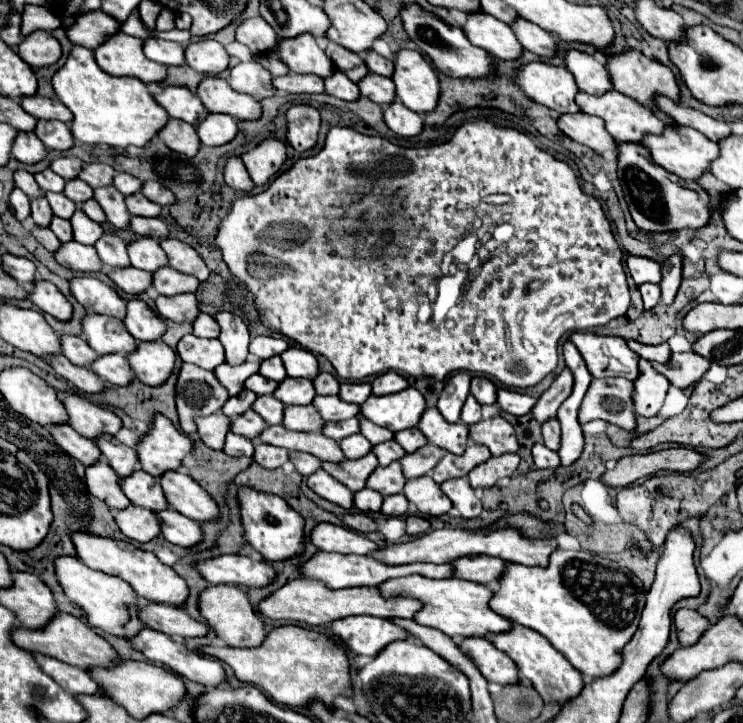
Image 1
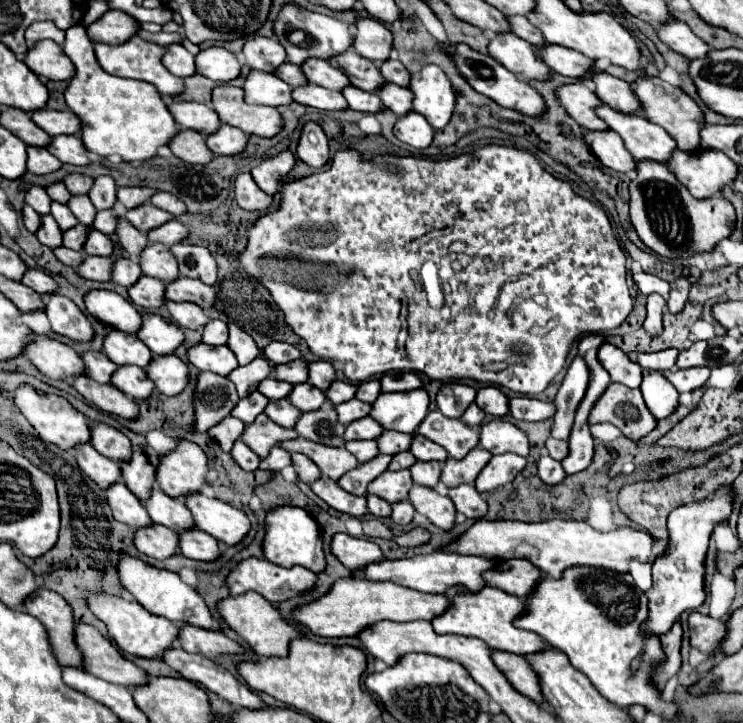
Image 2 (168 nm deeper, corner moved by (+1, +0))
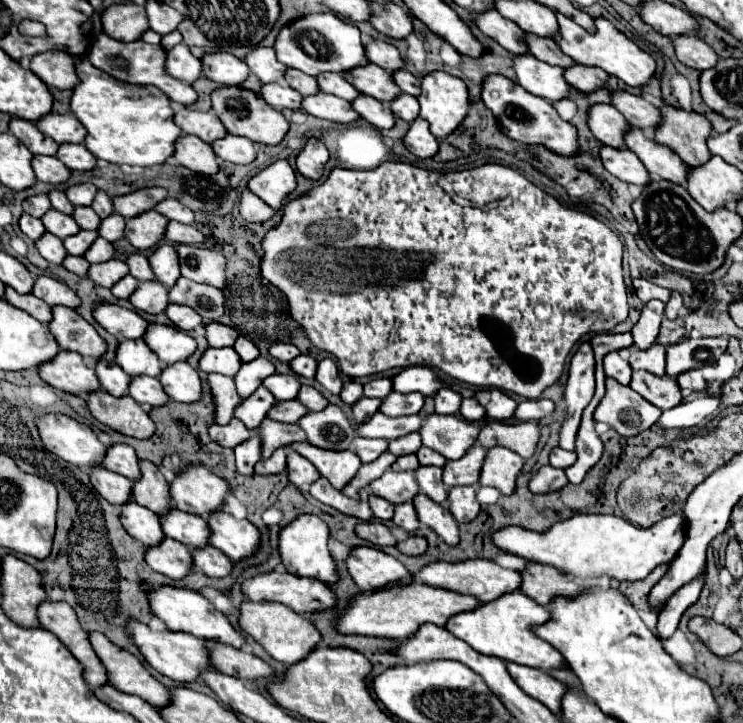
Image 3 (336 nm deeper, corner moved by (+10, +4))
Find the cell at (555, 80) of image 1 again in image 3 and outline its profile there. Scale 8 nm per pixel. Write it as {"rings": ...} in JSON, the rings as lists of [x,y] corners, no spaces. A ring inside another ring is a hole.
{"rings":[[[608,104],[592,106],[588,112],[588,126],[602,144],[618,148],[618,150],[626,148],[624,136],[630,124],[614,106],[608,106]]]}

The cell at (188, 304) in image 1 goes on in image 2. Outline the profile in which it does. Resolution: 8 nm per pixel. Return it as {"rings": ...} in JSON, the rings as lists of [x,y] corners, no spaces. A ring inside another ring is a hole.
{"rings":[[[165,300],[165,306],[173,318],[175,324],[179,324],[181,328],[191,328],[191,330],[197,330],[197,328],[203,328],[209,318],[207,314],[203,312],[203,308],[199,308],[197,304],[191,304],[191,302],[173,302],[173,300]]]}

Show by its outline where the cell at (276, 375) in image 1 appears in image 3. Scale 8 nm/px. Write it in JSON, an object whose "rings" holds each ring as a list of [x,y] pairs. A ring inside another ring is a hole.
{"rings":[[[298,356],[298,358],[294,358],[292,362],[290,362],[290,366],[292,366],[292,370],[294,370],[294,374],[298,374],[298,376],[304,376],[304,378],[314,378],[314,372],[316,372],[316,368],[318,368],[318,362],[314,360],[314,358],[310,358],[310,356]]]}

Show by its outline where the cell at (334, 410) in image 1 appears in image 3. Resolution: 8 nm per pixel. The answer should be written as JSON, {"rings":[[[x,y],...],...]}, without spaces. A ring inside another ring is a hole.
{"rings":[[[362,398],[360,402],[356,402],[352,406],[352,414],[354,414],[354,420],[358,424],[364,424],[366,420],[370,420],[370,416],[374,416],[374,412],[378,412],[382,400],[378,398]]]}

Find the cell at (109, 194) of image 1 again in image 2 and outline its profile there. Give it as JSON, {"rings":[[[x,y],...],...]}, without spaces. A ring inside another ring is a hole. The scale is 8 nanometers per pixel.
{"rings":[[[119,218],[115,234],[119,236],[121,246],[129,252],[131,260],[137,260],[139,252],[147,246],[147,236],[143,232],[139,232],[137,228],[133,228],[133,224],[127,224],[125,218]]]}

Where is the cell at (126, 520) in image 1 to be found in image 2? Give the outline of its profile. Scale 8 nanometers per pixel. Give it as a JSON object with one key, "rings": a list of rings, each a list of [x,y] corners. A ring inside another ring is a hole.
{"rings":[[[155,522],[149,528],[137,528],[133,542],[139,552],[159,560],[173,556],[179,546],[177,534],[171,532],[167,526],[163,528],[161,524],[155,524]]]}

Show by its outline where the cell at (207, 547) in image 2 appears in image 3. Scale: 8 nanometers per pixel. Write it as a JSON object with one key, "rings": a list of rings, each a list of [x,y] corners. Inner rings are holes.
{"rings":[[[206,546],[198,552],[194,550],[194,568],[210,578],[226,578],[232,572],[234,562],[222,552],[218,552],[214,546]]]}

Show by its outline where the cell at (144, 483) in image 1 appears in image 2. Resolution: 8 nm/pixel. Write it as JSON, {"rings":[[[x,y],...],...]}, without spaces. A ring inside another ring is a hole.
{"rings":[[[153,488],[151,496],[143,500],[143,506],[147,508],[147,514],[153,522],[163,524],[175,532],[193,528],[193,518],[187,506],[183,504],[183,498],[171,498],[159,488]]]}

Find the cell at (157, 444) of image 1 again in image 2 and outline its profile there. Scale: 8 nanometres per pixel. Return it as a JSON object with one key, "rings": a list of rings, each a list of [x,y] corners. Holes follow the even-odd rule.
{"rings":[[[179,438],[175,450],[163,454],[157,464],[157,484],[169,496],[185,496],[201,490],[207,480],[205,474],[205,452],[185,438]]]}

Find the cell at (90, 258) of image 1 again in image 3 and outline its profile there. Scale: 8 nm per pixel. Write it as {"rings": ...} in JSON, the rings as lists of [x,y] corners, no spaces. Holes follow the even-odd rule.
{"rings":[[[108,260],[108,262],[102,262],[102,264],[92,264],[88,278],[94,280],[96,284],[104,286],[104,288],[112,288],[128,272],[130,270],[128,270],[126,262],[122,262],[122,260]]]}

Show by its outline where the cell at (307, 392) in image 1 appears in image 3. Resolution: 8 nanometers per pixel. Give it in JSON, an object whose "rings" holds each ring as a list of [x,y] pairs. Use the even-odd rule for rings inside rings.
{"rings":[[[302,386],[300,388],[300,394],[298,394],[298,400],[312,412],[318,412],[322,408],[326,408],[328,400],[314,388],[314,386]]]}

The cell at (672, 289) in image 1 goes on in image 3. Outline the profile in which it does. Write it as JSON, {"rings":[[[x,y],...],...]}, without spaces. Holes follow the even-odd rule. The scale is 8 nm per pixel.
{"rings":[[[672,292],[670,302],[666,304],[666,318],[668,320],[676,320],[682,312],[682,296],[678,292]]]}

